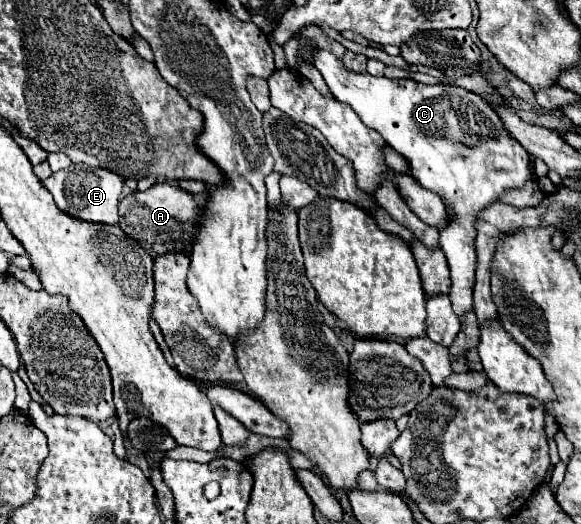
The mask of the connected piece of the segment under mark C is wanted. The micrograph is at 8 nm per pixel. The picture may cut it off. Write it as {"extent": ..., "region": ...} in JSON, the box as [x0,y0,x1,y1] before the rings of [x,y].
{"extent":[311,48,529,316],"region":[[[319,48],[311,52],[311,64],[321,72],[331,94],[349,104],[363,124],[377,130],[411,164],[413,178],[423,188],[437,192],[455,210],[455,218],[449,218],[447,228],[441,230],[441,250],[451,268],[453,284],[449,298],[453,310],[457,316],[467,314],[473,310],[477,268],[475,216],[485,206],[497,202],[505,188],[515,188],[529,180],[529,152],[507,134],[491,106],[469,90],[449,84],[427,86],[413,80],[389,80],[375,78],[367,72],[351,72],[335,54]]]}

